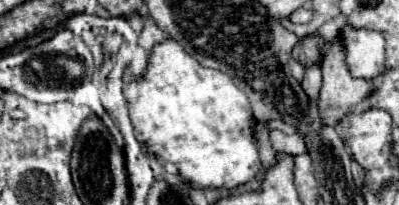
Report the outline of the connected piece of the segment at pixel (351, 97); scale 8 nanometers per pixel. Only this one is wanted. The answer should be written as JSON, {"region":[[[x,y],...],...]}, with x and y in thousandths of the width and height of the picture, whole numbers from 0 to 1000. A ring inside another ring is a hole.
{"region":[[[840,190],[835,317],[810,327],[810,424],[799,473],[799,551],[810,600],[840,620],[870,541],[910,541],[915,483],[925,483],[930,454],[930,395],[880,385],[865,327],[860,220]]]}

